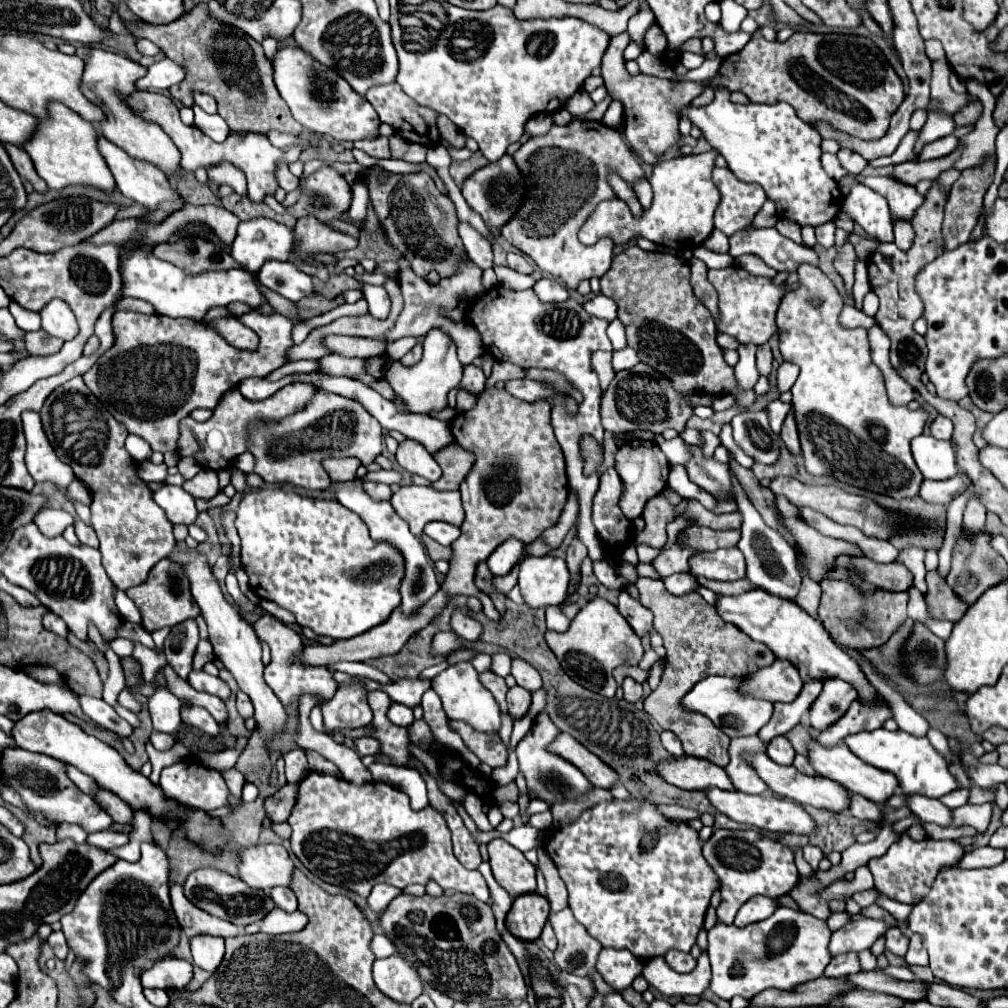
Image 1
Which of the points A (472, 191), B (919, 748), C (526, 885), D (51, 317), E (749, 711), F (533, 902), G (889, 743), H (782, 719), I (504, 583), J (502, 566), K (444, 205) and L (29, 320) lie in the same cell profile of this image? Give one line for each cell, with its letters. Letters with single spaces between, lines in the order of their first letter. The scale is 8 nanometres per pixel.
A
B G
C
D
E
F
H
I
J
K
L

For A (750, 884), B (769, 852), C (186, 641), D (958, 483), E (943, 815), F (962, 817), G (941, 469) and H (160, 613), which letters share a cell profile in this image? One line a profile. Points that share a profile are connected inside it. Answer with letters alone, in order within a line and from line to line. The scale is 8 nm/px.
A B
C
D
E
F
G
H

